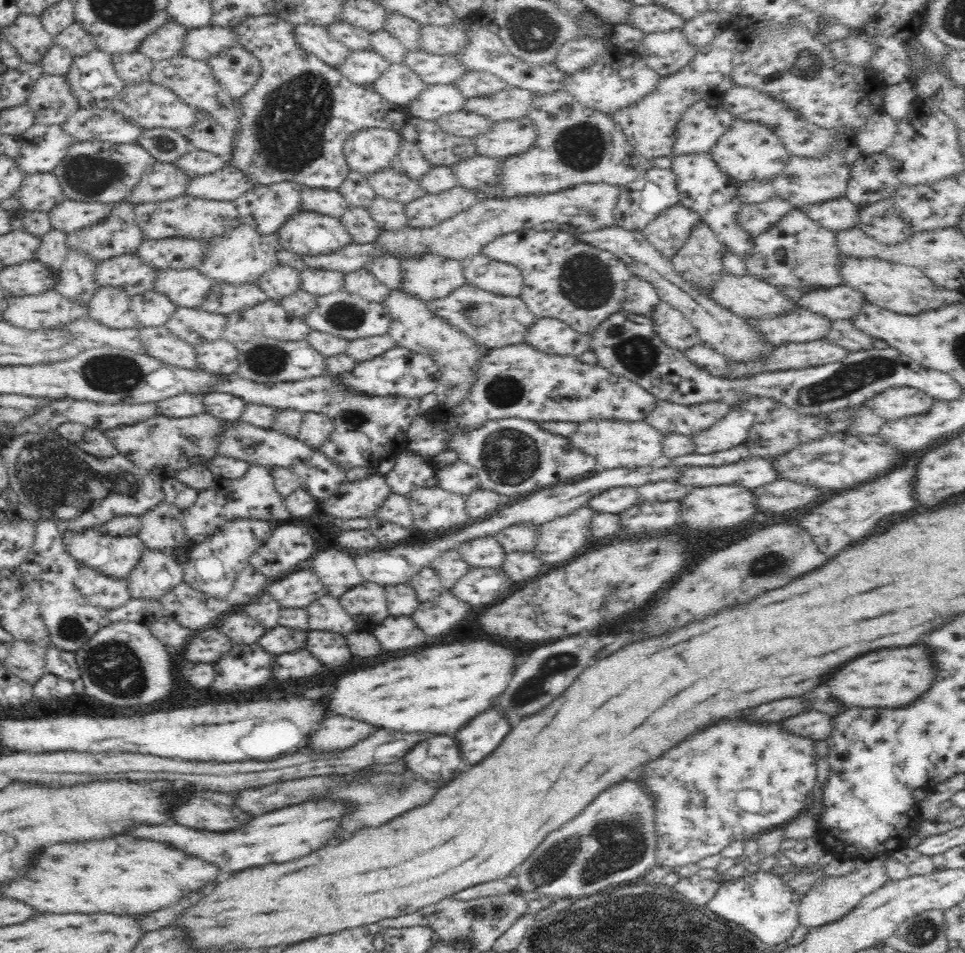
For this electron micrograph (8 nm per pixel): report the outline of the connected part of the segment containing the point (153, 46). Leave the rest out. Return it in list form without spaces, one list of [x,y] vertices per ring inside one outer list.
[[[169,20],[146,36],[136,51],[152,61],[180,56],[187,32],[188,29],[182,27],[180,23]]]

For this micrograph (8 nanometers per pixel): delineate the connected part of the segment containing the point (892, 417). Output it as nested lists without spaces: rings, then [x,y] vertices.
[[[892,387],[869,398],[864,406],[878,413],[885,421],[896,421],[916,414],[924,414],[932,406],[932,398],[928,398],[922,390],[914,387]]]

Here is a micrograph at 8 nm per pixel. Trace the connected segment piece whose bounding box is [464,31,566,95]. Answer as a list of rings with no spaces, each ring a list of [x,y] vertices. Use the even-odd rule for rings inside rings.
[[[480,32],[470,44],[466,47],[466,64],[470,70],[484,70],[484,74],[490,74],[497,79],[505,81],[507,85],[526,89],[533,94],[545,94],[554,91],[564,90],[562,82],[565,78],[563,73],[556,64],[544,65],[531,65],[525,60],[519,59],[509,51],[509,47],[503,42],[497,33]]]

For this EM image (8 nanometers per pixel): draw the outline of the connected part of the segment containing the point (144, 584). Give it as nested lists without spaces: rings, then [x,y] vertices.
[[[146,549],[127,581],[132,598],[160,600],[172,587],[184,582],[184,567],[172,555]]]

